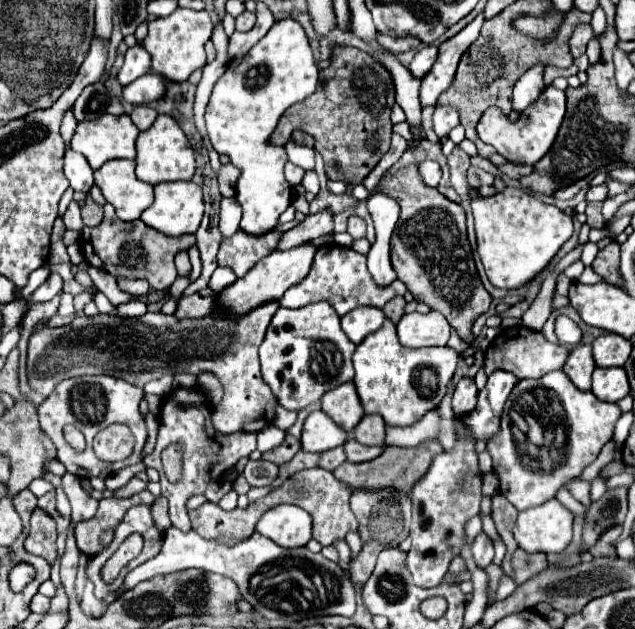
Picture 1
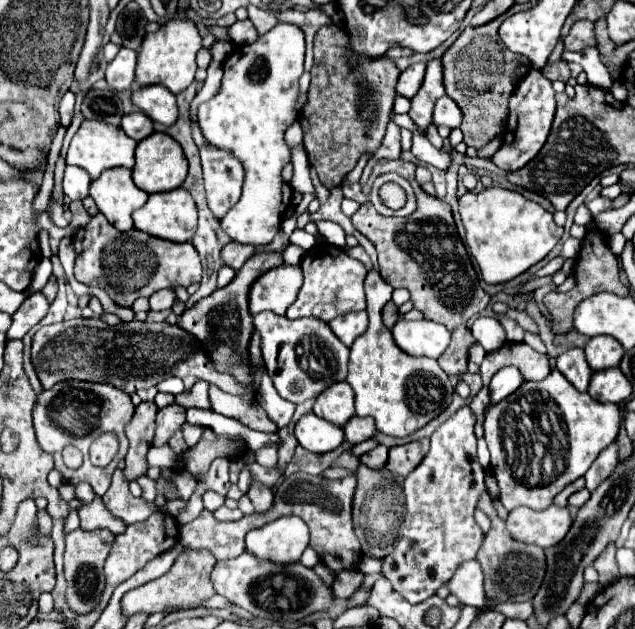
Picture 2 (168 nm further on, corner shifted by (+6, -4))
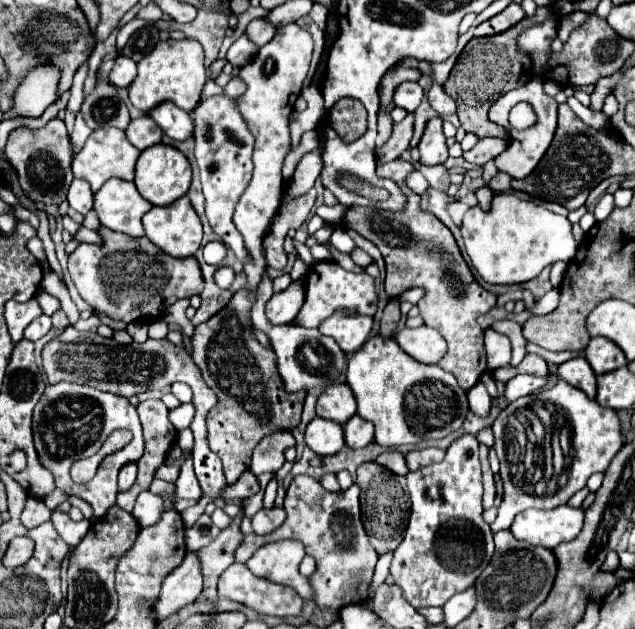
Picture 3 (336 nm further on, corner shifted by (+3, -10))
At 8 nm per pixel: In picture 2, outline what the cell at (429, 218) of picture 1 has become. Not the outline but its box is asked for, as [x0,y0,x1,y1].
[352,160,490,374]

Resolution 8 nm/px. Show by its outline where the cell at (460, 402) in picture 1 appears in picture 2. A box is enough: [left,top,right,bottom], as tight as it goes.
[382,406,486,604]

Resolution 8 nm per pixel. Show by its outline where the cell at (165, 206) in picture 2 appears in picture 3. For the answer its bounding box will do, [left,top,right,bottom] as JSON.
[143,196,203,258]

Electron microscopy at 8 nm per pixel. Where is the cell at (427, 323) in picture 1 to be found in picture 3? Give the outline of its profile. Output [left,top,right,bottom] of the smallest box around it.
[395,326,447,364]

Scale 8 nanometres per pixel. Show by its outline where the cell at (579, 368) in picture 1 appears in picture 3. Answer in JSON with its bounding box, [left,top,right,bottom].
[557,358,597,398]

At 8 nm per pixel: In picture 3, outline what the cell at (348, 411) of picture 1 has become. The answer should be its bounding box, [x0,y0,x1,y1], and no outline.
[317,384,357,424]

